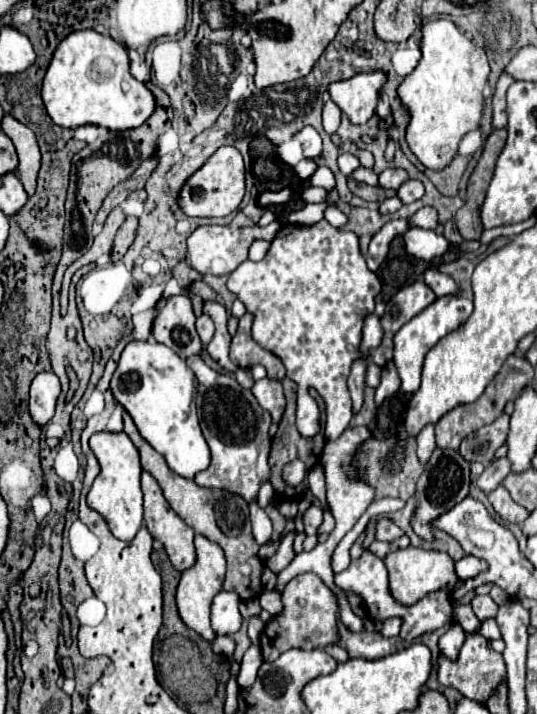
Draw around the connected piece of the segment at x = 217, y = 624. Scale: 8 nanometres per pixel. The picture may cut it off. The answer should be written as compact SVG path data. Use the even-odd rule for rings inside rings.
M221 592L211 606L211 624L217 634L235 634L241 628L243 616L239 612L239 596L233 592Z

